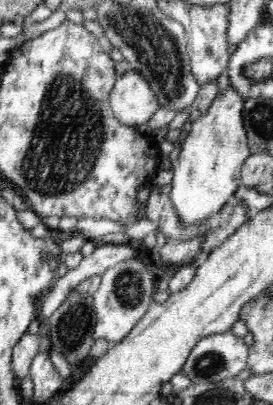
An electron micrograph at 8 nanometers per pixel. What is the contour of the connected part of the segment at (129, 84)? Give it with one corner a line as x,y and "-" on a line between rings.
129,68
117,77
109,95
109,106
118,121
138,127
150,121
161,105
146,78

